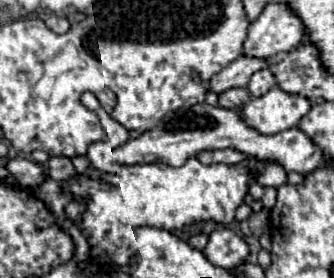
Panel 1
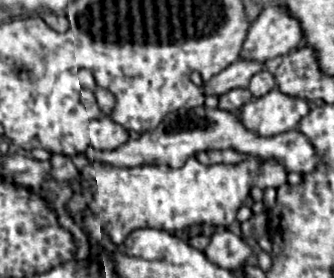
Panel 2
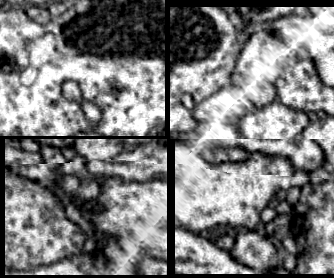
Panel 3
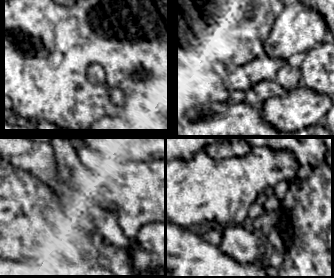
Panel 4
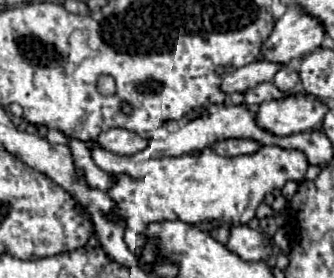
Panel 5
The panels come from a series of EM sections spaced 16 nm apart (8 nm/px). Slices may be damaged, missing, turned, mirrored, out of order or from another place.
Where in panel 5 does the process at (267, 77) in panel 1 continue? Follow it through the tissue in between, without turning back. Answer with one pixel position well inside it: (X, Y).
(287, 80)

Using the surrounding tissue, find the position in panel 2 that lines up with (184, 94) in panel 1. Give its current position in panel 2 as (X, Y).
(184, 96)

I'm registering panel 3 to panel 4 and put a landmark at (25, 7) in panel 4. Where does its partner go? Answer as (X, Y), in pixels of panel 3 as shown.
(0, 24)

